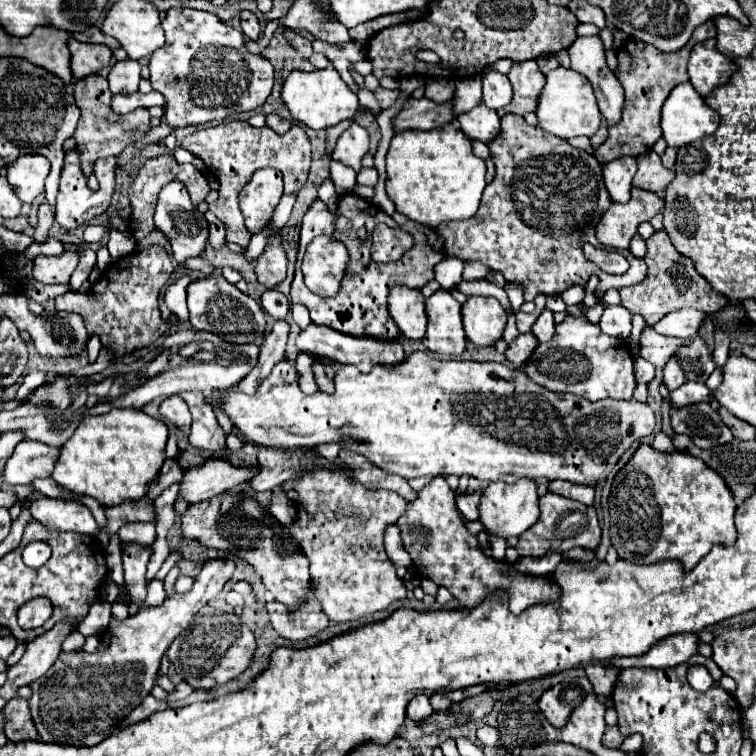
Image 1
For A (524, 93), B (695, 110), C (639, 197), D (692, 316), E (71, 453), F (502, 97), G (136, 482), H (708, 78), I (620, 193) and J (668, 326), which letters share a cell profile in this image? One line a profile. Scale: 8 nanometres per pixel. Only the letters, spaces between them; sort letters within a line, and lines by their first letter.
A
B
C
D J
E G
F
H
I

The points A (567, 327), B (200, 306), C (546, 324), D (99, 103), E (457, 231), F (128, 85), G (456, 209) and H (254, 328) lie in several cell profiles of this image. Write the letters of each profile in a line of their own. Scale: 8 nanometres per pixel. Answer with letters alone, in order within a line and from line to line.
A
B H
C
D
E
F
G

